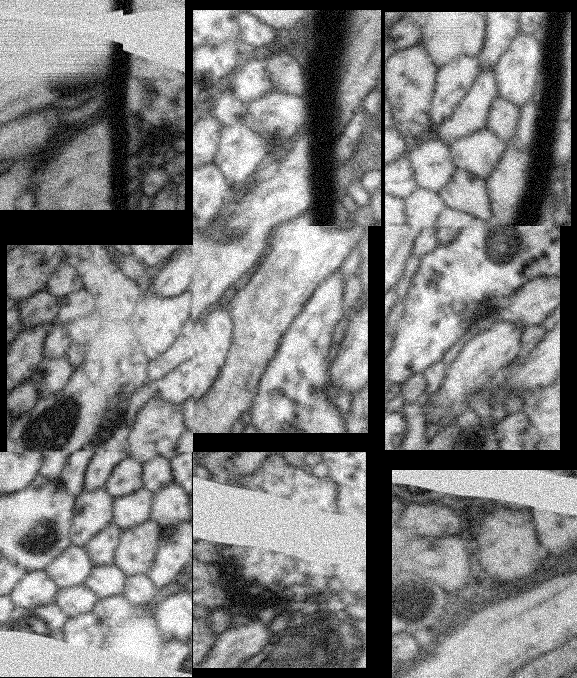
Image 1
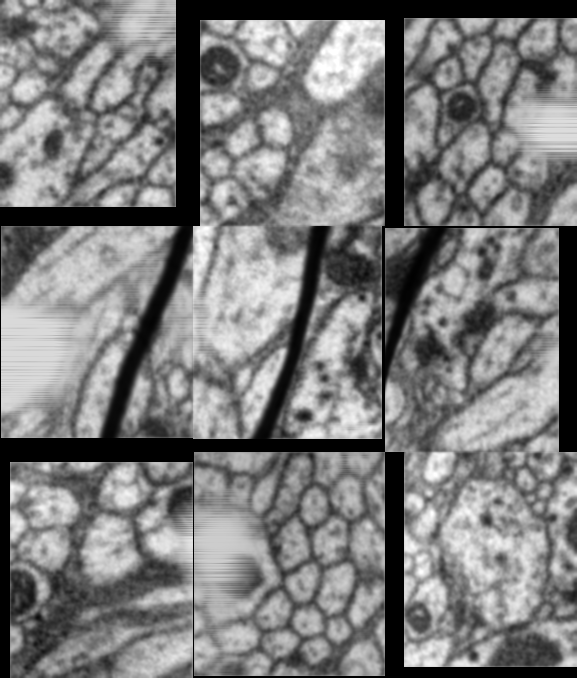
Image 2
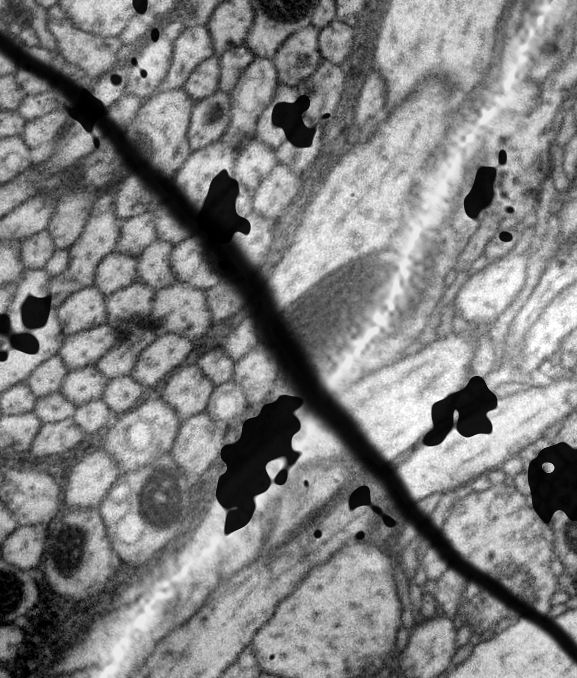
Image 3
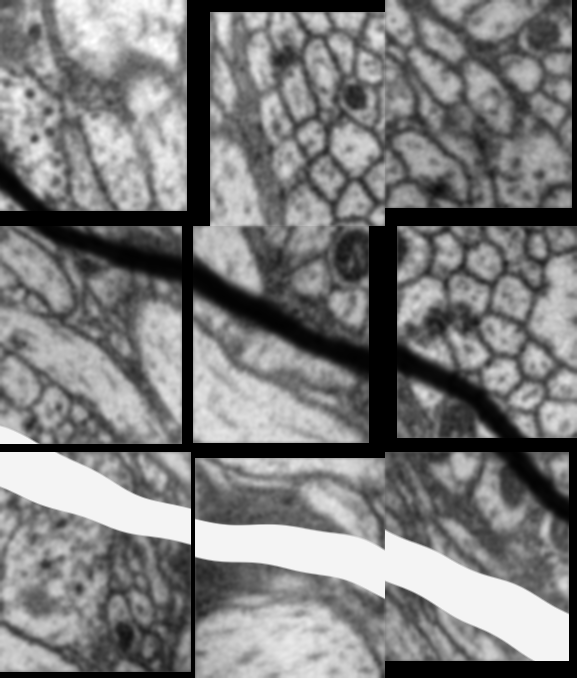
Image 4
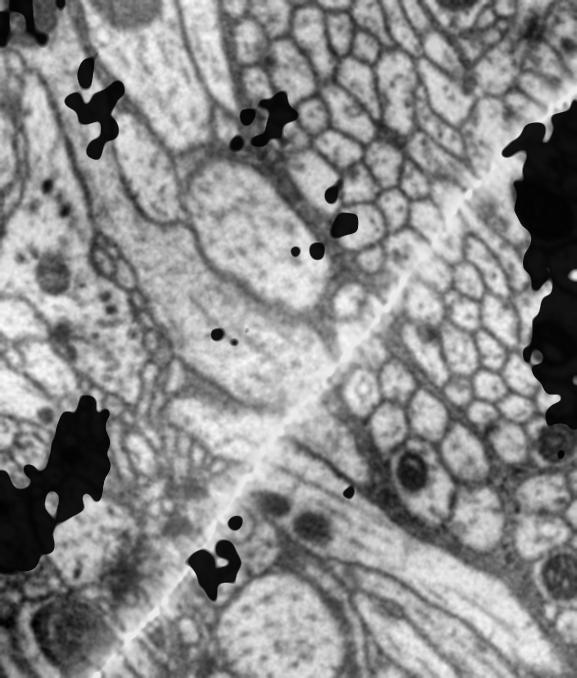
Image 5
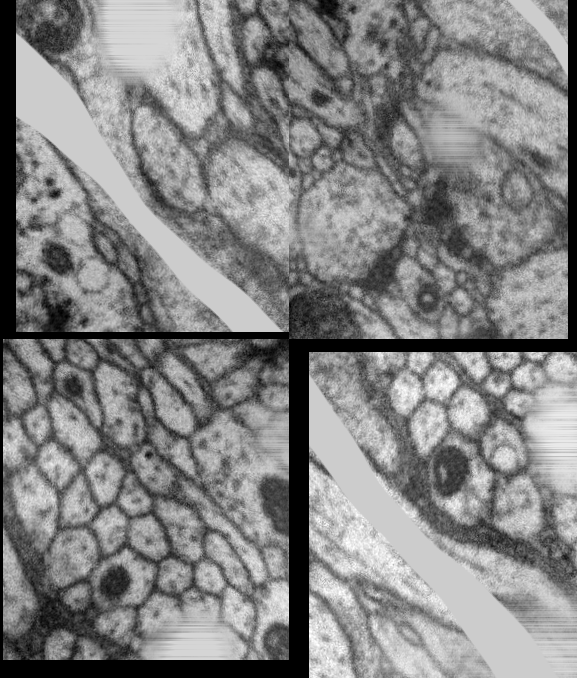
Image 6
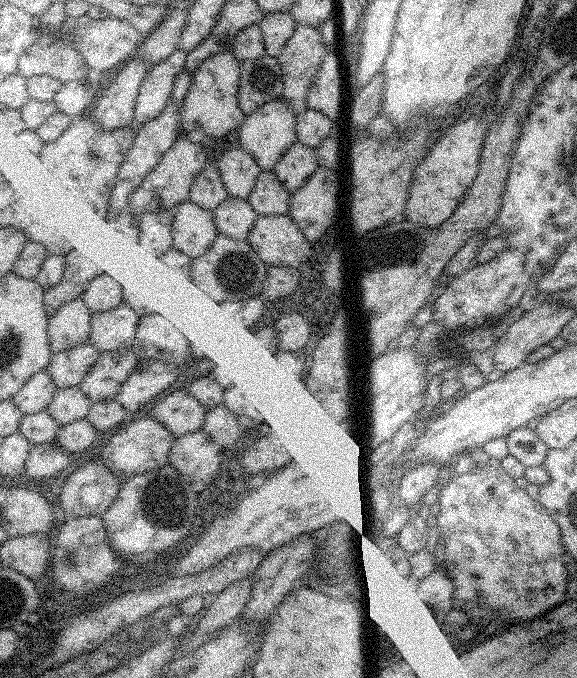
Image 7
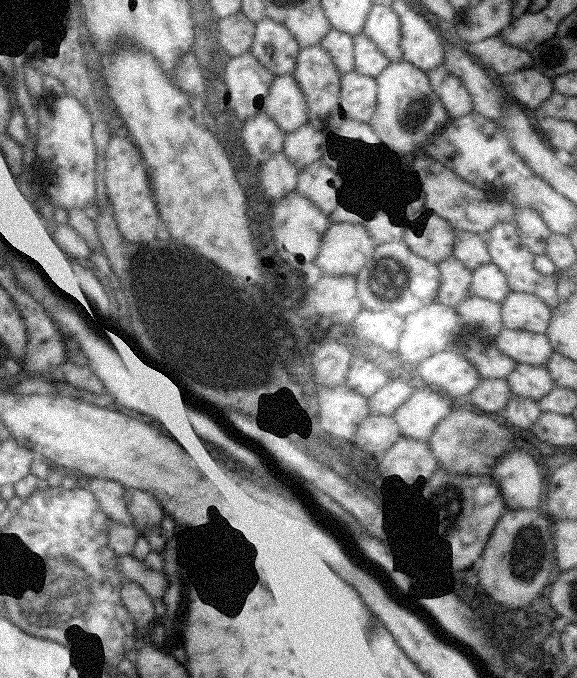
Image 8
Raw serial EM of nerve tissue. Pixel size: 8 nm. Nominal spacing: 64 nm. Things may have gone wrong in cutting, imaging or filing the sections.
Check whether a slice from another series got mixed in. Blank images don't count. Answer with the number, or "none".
none

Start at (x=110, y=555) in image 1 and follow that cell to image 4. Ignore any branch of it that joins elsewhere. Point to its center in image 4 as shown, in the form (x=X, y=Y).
(x=500, y=337)

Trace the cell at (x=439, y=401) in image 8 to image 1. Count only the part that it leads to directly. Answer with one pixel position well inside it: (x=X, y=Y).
(x=200, y=144)

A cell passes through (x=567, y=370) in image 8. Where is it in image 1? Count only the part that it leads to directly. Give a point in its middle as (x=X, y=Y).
(x=73, y=569)

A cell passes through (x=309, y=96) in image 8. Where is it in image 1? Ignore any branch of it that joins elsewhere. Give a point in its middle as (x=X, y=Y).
(x=502, y=16)

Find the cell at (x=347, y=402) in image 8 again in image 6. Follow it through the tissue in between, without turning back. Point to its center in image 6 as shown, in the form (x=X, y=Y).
(x=382, y=360)

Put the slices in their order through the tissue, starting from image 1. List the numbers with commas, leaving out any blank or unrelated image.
1, 5, 6, 2, 7, 4, 3, 8

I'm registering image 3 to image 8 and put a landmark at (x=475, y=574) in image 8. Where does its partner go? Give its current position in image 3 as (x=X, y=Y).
(x=116, y=573)

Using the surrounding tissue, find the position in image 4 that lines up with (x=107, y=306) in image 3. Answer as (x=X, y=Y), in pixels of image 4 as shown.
(x=489, y=295)

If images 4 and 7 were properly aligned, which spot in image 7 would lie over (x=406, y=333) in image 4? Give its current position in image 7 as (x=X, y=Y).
(x=176, y=367)

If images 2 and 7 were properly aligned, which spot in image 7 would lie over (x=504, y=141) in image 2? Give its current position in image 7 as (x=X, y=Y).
(x=311, y=118)

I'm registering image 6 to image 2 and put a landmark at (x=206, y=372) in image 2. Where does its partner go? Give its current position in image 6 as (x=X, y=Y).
(x=221, y=130)

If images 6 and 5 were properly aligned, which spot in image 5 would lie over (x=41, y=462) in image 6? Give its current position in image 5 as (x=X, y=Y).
(x=319, y=151)

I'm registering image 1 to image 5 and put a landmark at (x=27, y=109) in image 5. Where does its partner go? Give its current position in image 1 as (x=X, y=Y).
(x=337, y=300)

